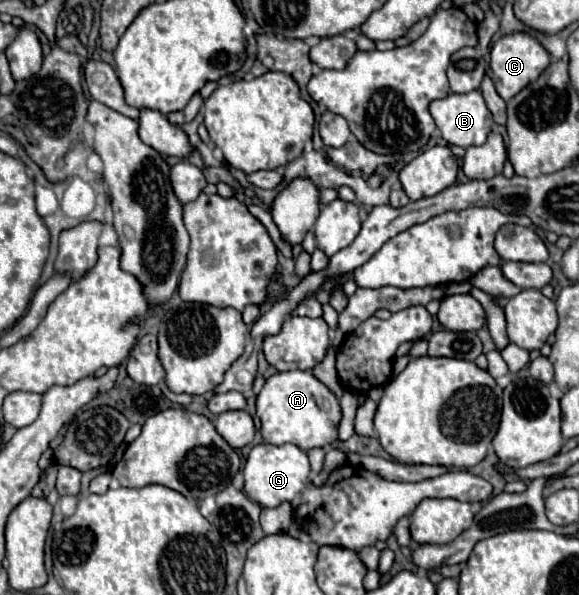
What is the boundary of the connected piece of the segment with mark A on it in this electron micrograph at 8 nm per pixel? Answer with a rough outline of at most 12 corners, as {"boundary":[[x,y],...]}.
{"boundary":[[309,370],[257,394],[265,442],[331,446],[339,400]]}

